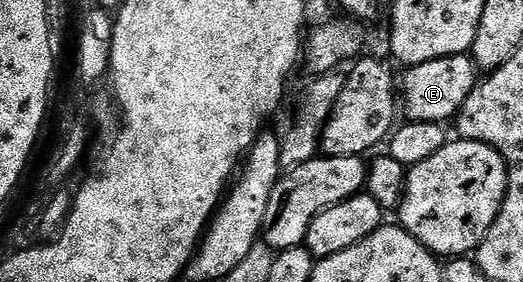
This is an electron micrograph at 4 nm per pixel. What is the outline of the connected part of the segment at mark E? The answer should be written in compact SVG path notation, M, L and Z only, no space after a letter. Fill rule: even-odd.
M466 54L428 60L424 64L409 67L405 73L400 78L400 106L411 122L449 123L449 118L451 121L457 115L476 85L474 60Z

